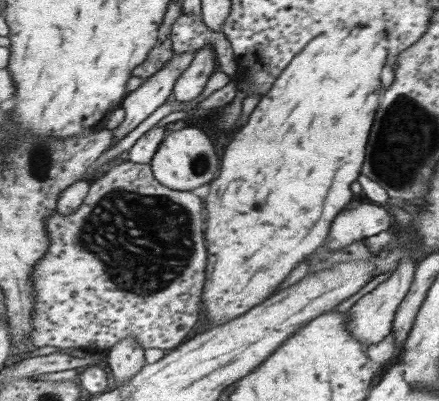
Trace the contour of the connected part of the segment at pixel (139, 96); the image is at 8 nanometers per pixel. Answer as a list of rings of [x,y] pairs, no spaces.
[[[196,52],[178,53],[162,68],[160,72],[152,74],[135,90],[127,94],[122,108],[127,113],[125,122],[114,129],[114,143],[116,146],[122,138],[126,138],[136,126],[140,126],[152,112],[156,112],[162,104],[173,98],[173,90],[180,75],[190,67]]]

